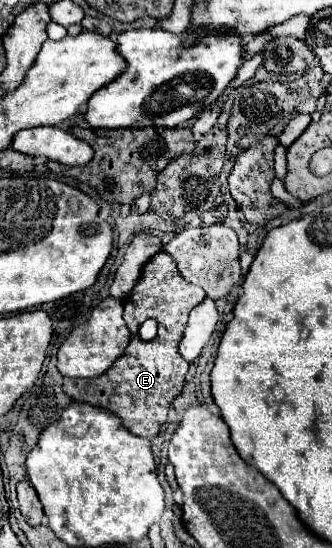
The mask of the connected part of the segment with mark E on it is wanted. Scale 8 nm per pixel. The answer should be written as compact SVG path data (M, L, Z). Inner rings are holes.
M155 254L145 264L135 290L125 298L123 318L131 330L131 342L123 358L119 358L119 362L107 370L103 378L65 378L65 394L75 402L87 402L91 406L113 412L121 418L129 432L153 440L159 434L161 424L167 420L171 402L185 388L189 362L179 354L179 342L183 338L191 308L203 302L203 298L205 292L179 274L177 264L169 254ZM147 318L155 318L159 324L159 334L149 342L141 340L137 332Z

